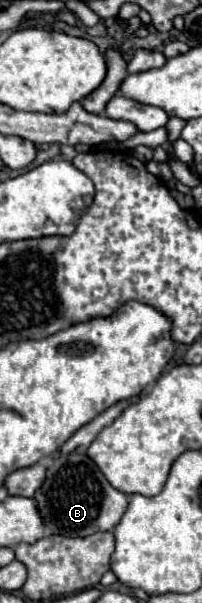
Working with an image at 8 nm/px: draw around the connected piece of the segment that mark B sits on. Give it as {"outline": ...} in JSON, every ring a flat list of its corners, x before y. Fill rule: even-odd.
{"outline":[[77,452,53,458,45,484,33,498,45,524,51,526,55,534,61,532,67,536,89,536,97,530,113,530,129,504,127,494,113,488,87,454]]}

